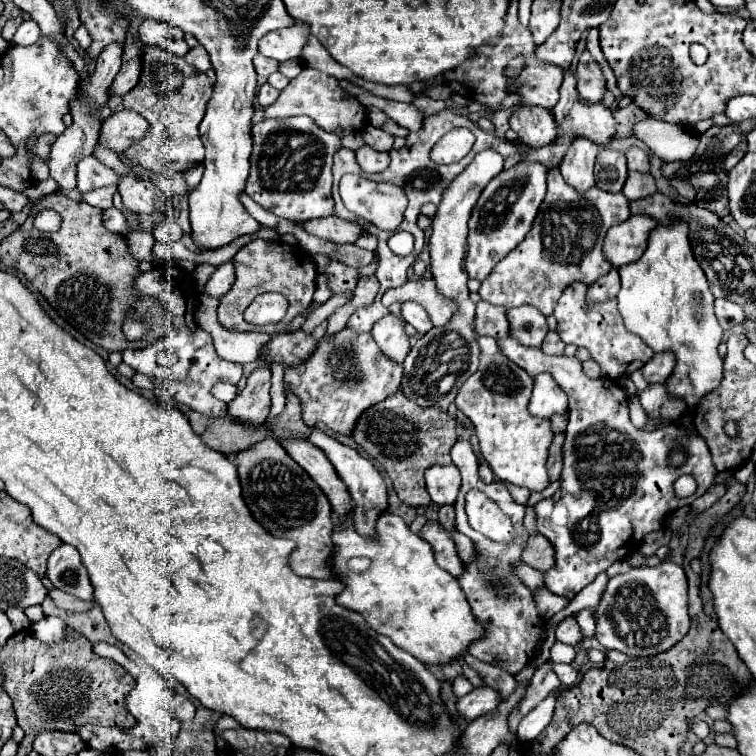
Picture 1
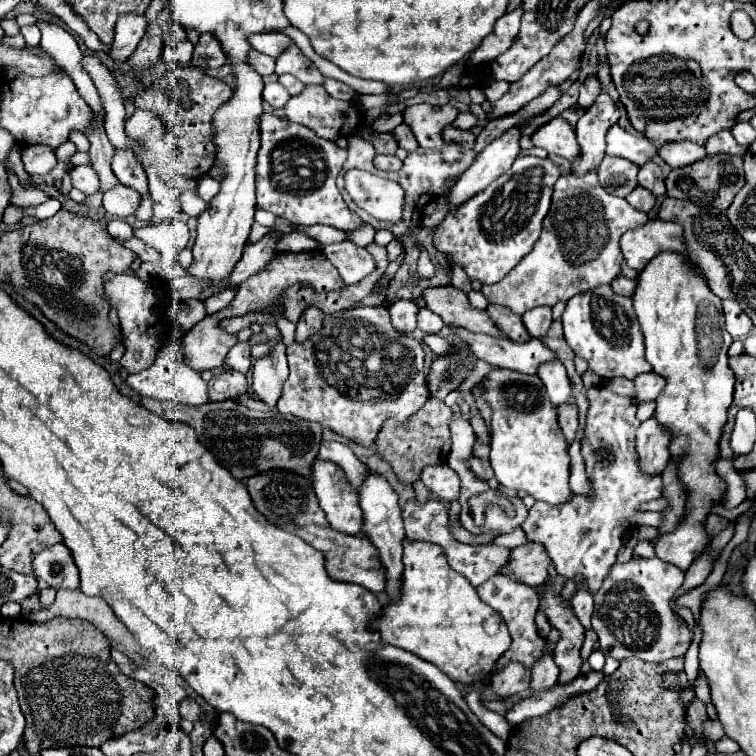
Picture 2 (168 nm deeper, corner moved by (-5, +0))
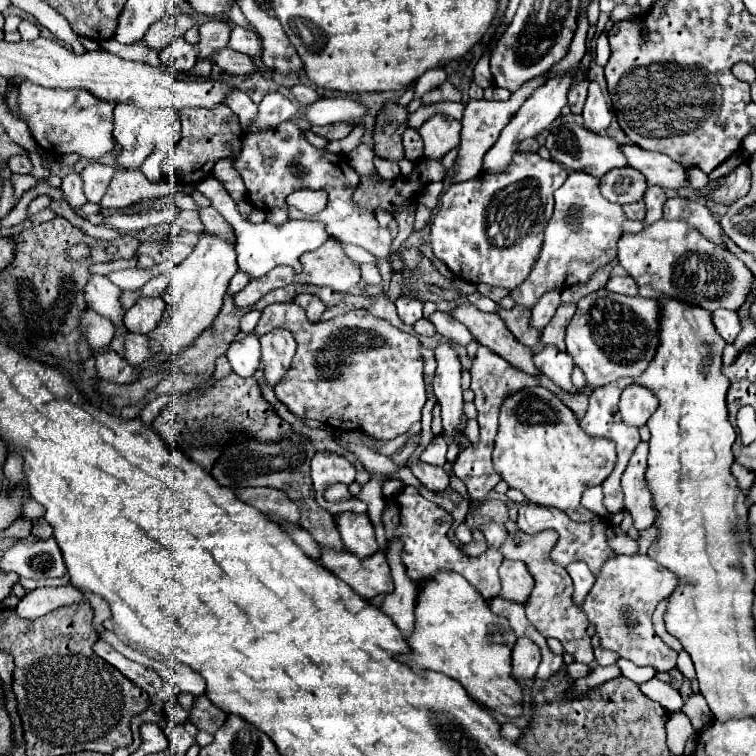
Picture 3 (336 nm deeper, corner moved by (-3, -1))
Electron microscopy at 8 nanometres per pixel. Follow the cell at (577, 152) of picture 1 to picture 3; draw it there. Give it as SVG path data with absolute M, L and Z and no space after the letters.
M589 82L589 96L581 116L583 116L583 126L595 134L603 134L613 118L597 82Z

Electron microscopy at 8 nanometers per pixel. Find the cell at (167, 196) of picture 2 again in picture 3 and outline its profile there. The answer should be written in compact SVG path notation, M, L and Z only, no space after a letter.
M183 210L183 214L175 220L175 224L181 228L181 230L189 230L189 232L203 232L203 224L201 224L201 218L197 212L191 212L191 210Z

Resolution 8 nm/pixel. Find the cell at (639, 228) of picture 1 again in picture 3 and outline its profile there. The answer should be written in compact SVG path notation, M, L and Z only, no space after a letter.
M657 220L639 234L623 234L617 260L635 278L643 298L673 298L709 312L717 308L737 312L753 292L751 270L723 244L709 242L685 220Z

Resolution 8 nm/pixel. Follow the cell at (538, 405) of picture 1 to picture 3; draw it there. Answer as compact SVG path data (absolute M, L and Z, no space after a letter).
M543 346L537 354L535 354L535 366L549 376L557 386L571 390L571 392L583 392L583 394L591 394L589 388L577 390L571 384L571 370L573 370L573 358L567 352L561 352L559 348L553 346Z

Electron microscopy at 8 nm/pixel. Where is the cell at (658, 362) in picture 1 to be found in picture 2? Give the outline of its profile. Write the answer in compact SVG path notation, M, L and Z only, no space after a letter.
M649 371L649 373L643 373L643 375L637 375L635 379L635 401L641 403L641 401L649 401L649 399L657 399L659 393L663 391L665 383L663 377L655 371Z

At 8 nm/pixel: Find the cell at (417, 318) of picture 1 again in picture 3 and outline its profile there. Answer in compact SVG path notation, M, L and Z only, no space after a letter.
M427 318L417 320L417 324L413 324L413 330L417 336L433 336L435 334L435 326Z

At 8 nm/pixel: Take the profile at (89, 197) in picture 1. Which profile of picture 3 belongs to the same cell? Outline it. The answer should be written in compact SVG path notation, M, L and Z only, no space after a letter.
M91 162L83 172L81 172L81 178L83 178L83 192L85 192L85 198L93 204L99 204L99 200L103 198L103 194L107 192L107 186L109 186L109 178L113 178L115 170L111 166L105 166L105 164L99 164L99 162Z

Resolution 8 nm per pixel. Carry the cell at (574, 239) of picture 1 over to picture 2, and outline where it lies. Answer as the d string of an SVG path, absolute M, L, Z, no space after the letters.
M591 171L583 177L575 175L561 175L553 187L553 199L551 199L551 209L543 221L543 231L537 243L533 245L531 253L527 253L517 267L513 267L499 283L493 285L483 285L481 293L489 299L489 303L499 303L513 313L523 315L525 311L545 305L553 307L559 301L569 301L573 295L595 289L599 285L611 283L619 271L621 271L621 261L623 253L619 249L619 237L635 227L641 227L647 223L647 213L635 211L625 199L609 195L597 181L597 173Z

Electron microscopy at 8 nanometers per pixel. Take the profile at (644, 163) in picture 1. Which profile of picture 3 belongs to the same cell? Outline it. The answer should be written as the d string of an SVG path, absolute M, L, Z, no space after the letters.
M649 186L645 192L645 206L647 206L647 216L645 216L645 226L661 220L661 208L665 204L665 192L659 186Z

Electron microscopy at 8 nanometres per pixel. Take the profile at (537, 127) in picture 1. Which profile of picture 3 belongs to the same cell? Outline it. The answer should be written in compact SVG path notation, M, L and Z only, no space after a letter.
M571 124L571 130L561 128L559 132L551 132L547 136L545 146L549 148L553 160L559 162L561 166L565 166L569 170L589 172L591 176L597 176L597 178L601 178L605 172L609 172L613 168L625 168L627 166L625 154L621 152L621 144L617 144L615 140L611 140L605 134L597 136L595 132L589 132L585 126L579 126L579 124Z

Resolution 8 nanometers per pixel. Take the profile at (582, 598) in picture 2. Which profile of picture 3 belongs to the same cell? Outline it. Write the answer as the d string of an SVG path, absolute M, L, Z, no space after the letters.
M581 562L569 564L567 572L569 572L569 576L573 578L573 584L575 584L573 600L575 600L577 606L581 606L583 600L585 600L585 596L587 596L587 592L589 592L589 588L591 588L593 582L595 582L595 576L593 576L593 572L589 572L587 564L581 564Z

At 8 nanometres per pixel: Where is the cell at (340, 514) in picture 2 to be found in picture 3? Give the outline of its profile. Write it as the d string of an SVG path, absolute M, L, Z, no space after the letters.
M345 512L335 518L337 518L335 522L341 532L343 544L351 554L355 554L357 558L369 558L379 550L375 532L373 532L373 524L367 518L367 514Z

